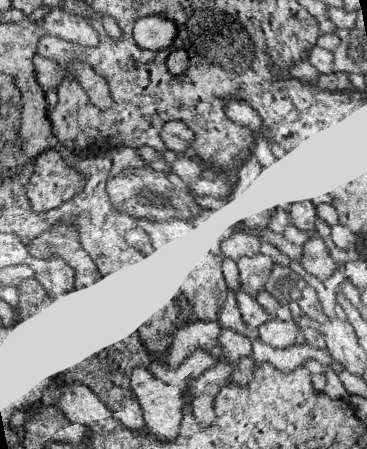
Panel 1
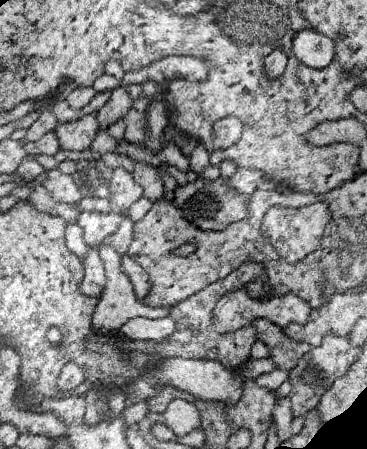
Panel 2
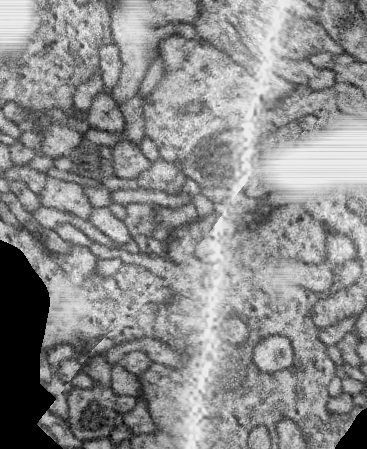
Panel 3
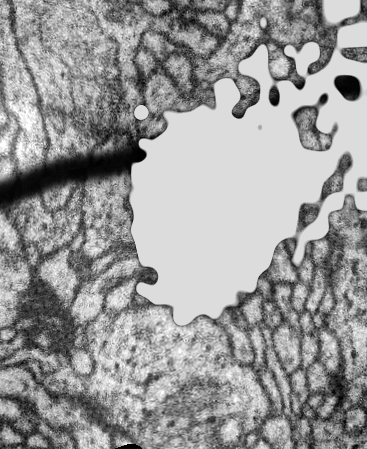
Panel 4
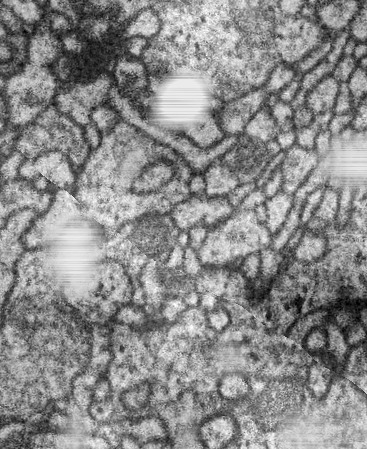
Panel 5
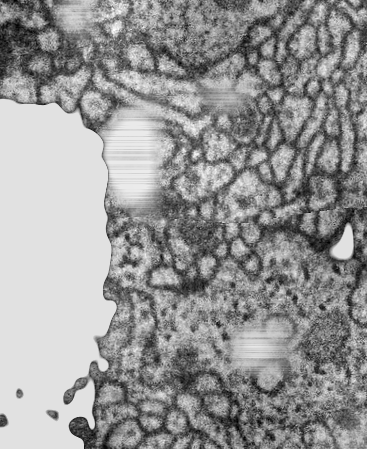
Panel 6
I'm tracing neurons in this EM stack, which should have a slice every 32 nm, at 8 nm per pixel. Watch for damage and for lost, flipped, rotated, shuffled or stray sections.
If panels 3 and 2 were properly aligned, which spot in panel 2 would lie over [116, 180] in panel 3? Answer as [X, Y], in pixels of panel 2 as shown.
[114, 165]

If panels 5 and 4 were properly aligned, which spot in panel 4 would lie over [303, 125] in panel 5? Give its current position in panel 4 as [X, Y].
[276, 307]

